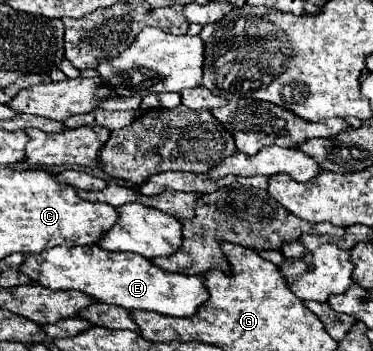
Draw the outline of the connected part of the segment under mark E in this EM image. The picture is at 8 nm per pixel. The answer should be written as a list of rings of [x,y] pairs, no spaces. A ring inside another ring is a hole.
[[[98,244],[54,246],[40,254],[28,254],[20,270],[50,290],[80,290],[94,296],[98,302],[122,306],[126,310],[152,310],[184,318],[192,316],[208,300],[208,288],[202,276],[164,272],[140,254],[108,252]]]

